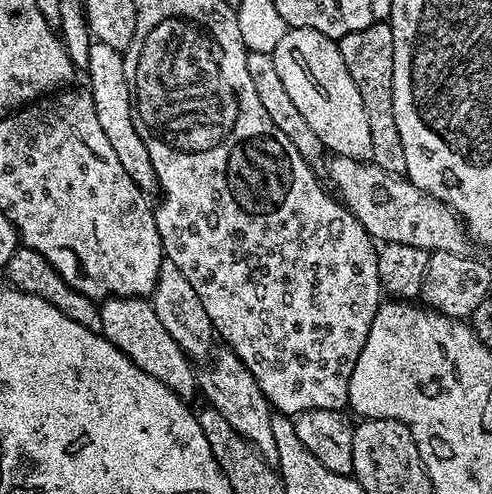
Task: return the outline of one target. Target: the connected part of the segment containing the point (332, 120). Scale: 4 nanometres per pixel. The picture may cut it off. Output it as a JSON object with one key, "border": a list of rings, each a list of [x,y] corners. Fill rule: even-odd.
{"border":[[[294,27],[286,31],[271,56],[290,101],[306,117],[306,125],[325,148],[335,143],[368,144],[370,125],[366,122],[362,93],[358,93],[358,85],[354,85],[354,77],[350,77],[350,69],[342,61],[337,40],[305,27]]]}

